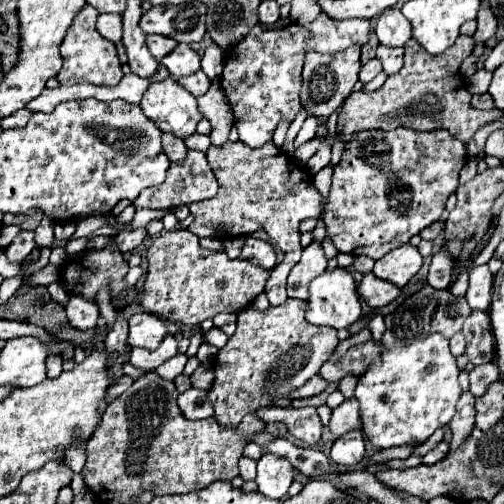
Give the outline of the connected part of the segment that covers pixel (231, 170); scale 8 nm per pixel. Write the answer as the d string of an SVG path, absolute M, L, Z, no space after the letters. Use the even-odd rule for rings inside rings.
M243 141L225 143L223 147L213 147L207 153L207 161L219 181L219 191L209 201L191 203L193 223L187 227L197 237L215 239L235 239L249 235L251 231L263 229L273 245L283 251L285 259L271 270L265 286L265 293L271 305L283 305L287 301L287 275L295 263L301 259L299 243L299 223L307 217L321 215L321 195L313 187L305 167L293 163L289 155L277 149L273 143L251 149Z

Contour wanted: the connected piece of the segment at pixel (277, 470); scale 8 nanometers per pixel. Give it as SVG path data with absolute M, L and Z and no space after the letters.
M263 455L257 463L257 477L255 477L259 493L271 499L285 497L295 477L293 471L295 469L291 469L291 463L287 463L287 459L279 455Z

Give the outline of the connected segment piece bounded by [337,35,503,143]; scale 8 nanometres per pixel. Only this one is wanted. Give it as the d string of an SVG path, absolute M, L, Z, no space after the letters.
M461 35L451 49L443 51L443 55L429 55L411 39L405 45L405 65L399 73L387 77L387 81L377 91L355 91L351 97L347 97L337 129L343 143L349 143L355 133L365 129L383 129L391 131L395 127L409 127L415 131L437 131L447 129L455 139L469 143L475 135L475 131L495 119L499 119L503 113L499 109L479 111L471 107L471 93L467 89L461 89L459 81L453 81L459 75L447 75L447 73L459 73L459 65L465 57L473 53L475 39Z

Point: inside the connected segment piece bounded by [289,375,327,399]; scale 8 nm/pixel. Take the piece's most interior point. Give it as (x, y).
(315, 386)

